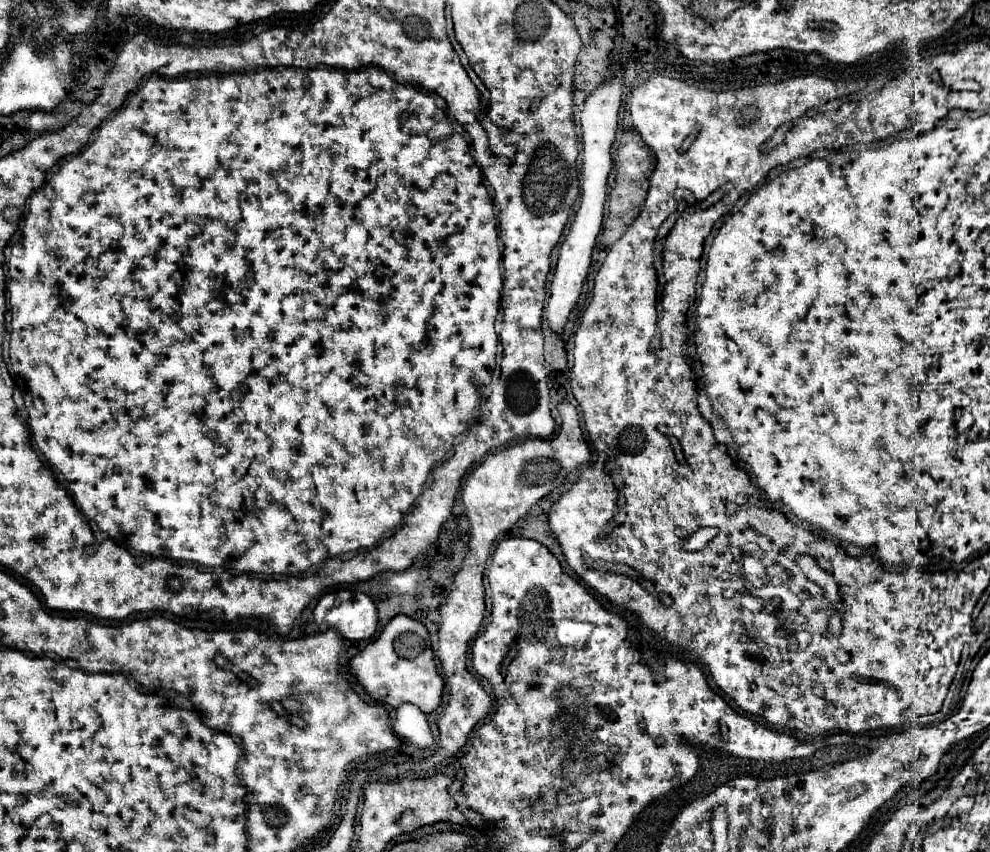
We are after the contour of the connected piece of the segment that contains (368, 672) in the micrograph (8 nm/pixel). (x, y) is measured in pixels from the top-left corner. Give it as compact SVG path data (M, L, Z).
M394 616L384 626L380 636L350 660L350 674L368 692L368 696L372 696L372 700L392 708L410 702L416 704L424 714L430 714L438 708L442 698L444 680L436 672L430 634L410 616Z

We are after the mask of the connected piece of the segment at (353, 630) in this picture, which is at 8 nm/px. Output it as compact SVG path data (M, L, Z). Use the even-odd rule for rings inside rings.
M336 590L324 594L314 608L318 628L336 630L346 640L368 640L376 632L378 616L374 602L354 590Z

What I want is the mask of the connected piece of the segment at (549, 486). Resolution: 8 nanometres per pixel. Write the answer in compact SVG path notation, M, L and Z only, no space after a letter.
M562 402L558 406L560 416L562 416L562 426L556 438L552 440L538 440L538 438L530 438L524 442L518 442L510 448L504 448L500 452L490 454L484 464L480 464L462 484L462 502L466 508L466 518L470 522L470 544L468 544L468 554L462 562L462 568L454 574L454 586L446 598L446 602L440 606L440 630L438 630L438 658L442 664L442 674L448 682L450 688L450 700L448 706L444 708L444 714L438 720L438 754L442 758L448 758L452 754L456 754L468 740L468 734L474 730L474 726L486 718L488 708L490 708L490 696L484 692L484 688L480 686L480 682L466 670L466 650L468 650L468 642L478 634L486 606L484 606L484 564L490 556L490 546L492 542L502 534L508 532L522 516L528 514L528 510L546 494L550 494L552 490L556 490L558 486L562 486L566 482L566 478L570 476L572 470L576 470L580 464L586 464L590 460L590 450L588 444L584 442L582 430L580 430L580 416L576 412L576 408L570 402Z

